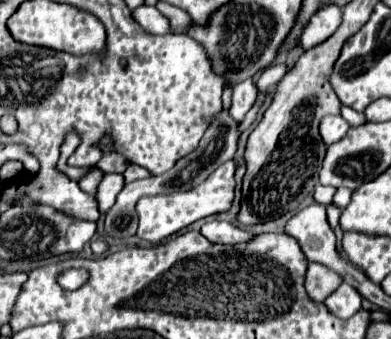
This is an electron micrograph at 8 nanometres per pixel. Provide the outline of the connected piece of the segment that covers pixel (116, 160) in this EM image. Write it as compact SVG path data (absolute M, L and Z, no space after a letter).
M104 138L104 142L100 142L100 150L104 150L104 158L100 158L96 168L100 168L102 172L124 174L128 162L122 154L116 154L116 150L112 150L112 142L108 142L108 138Z

